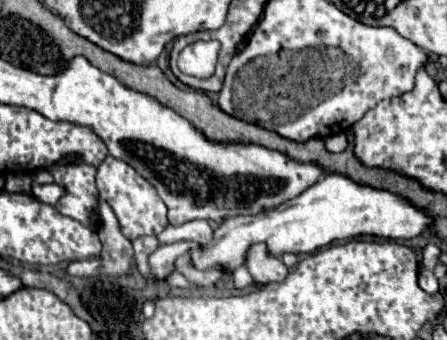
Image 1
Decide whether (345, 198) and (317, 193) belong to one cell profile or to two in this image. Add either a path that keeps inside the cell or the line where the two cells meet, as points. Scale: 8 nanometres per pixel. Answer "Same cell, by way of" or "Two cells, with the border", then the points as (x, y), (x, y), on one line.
Same cell, by way of (330, 196)

